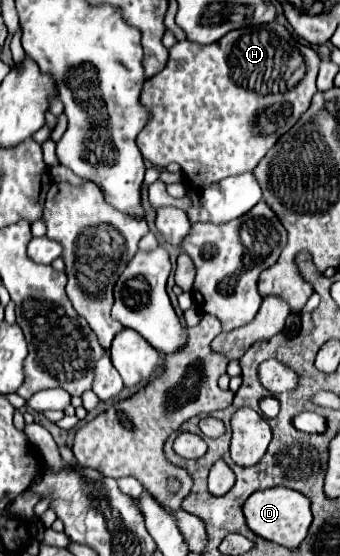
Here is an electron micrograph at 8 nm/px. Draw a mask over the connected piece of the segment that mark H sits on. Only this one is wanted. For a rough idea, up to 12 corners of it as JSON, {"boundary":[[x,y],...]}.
{"boundary":[[278,22],[182,40],[136,144],[198,192],[310,108],[320,56]]}

